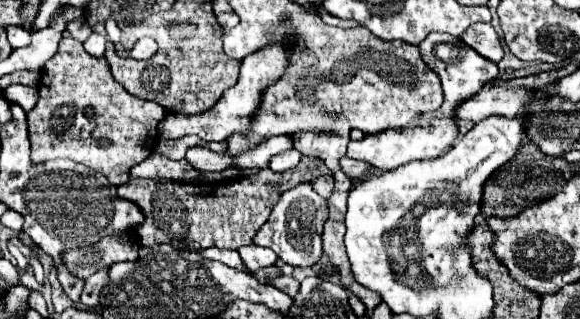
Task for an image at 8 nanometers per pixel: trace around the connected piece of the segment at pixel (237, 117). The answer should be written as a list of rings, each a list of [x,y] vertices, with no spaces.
[[[270,45],[266,49],[262,49],[260,53],[248,55],[242,61],[242,69],[240,69],[240,79],[236,83],[236,87],[228,89],[214,107],[210,107],[204,113],[198,115],[184,115],[184,113],[170,113],[164,117],[164,121],[158,125],[158,135],[162,139],[180,139],[184,135],[196,135],[200,137],[204,143],[212,143],[212,141],[226,141],[230,137],[230,133],[238,131],[238,129],[246,129],[250,125],[250,117],[254,115],[254,111],[258,109],[260,103],[260,95],[264,91],[264,87],[268,87],[270,83],[274,83],[274,79],[278,79],[278,75],[282,75],[282,71],[286,69],[286,47],[282,45]]]

